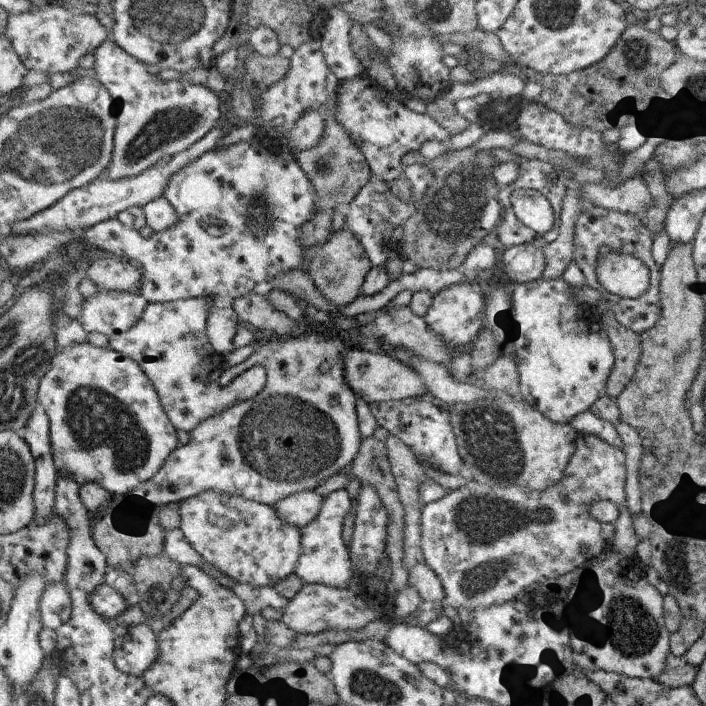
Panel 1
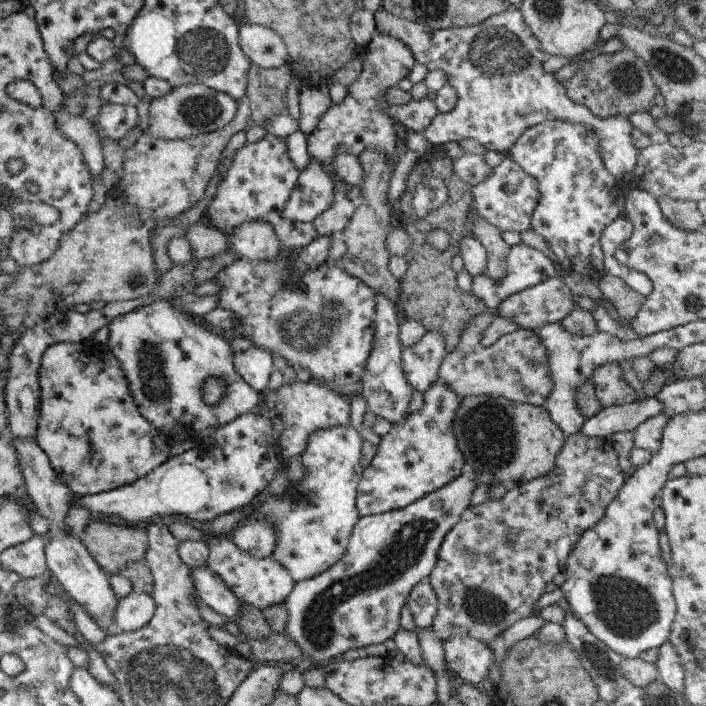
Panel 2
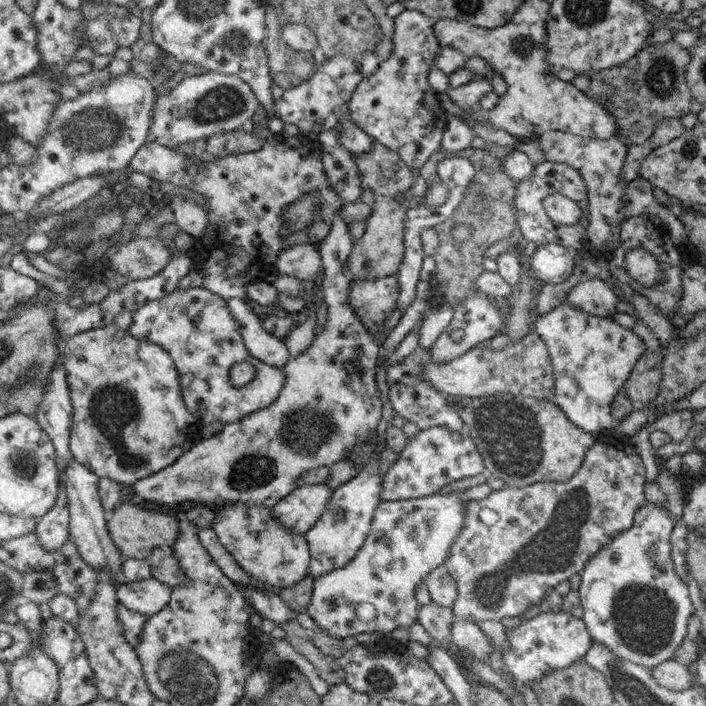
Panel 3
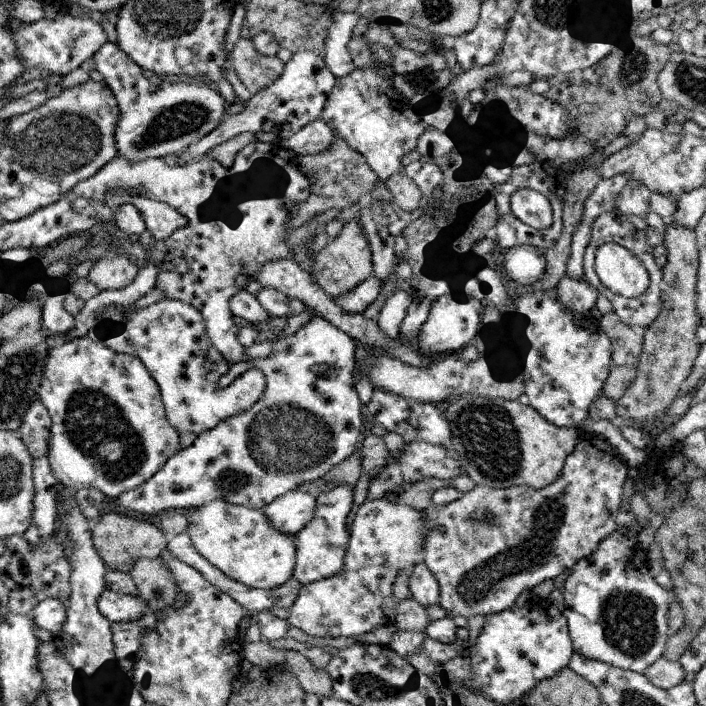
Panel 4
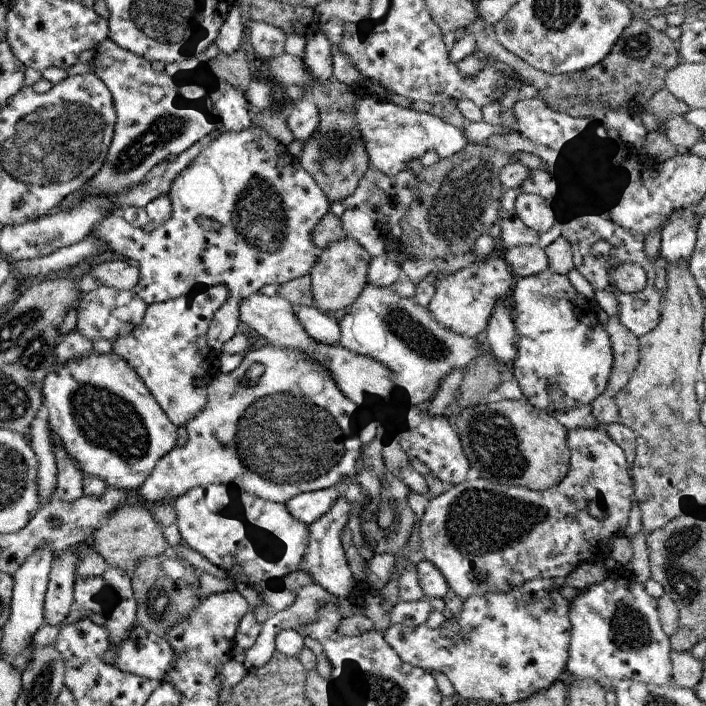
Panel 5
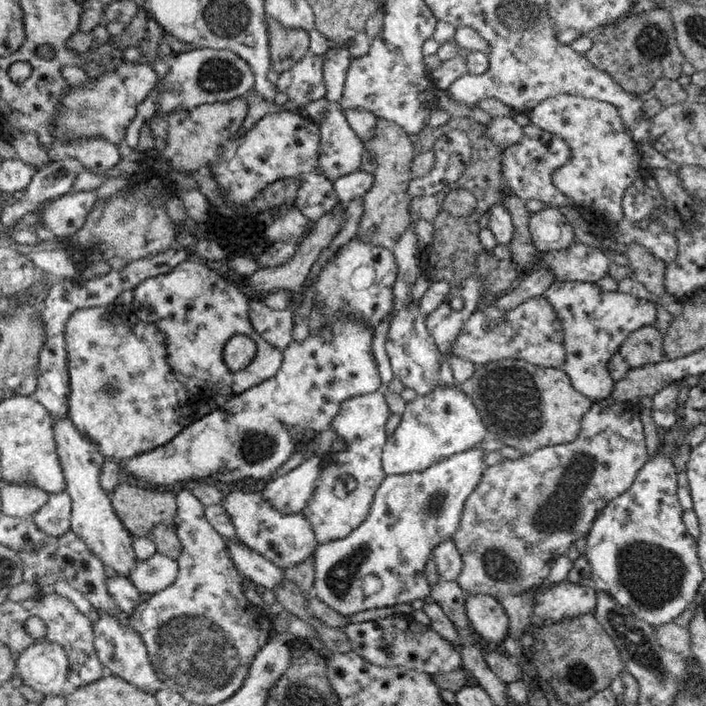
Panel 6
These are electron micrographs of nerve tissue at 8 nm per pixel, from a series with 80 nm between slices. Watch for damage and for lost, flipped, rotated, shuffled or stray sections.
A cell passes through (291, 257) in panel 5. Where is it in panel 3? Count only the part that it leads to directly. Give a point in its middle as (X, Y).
(246, 192)

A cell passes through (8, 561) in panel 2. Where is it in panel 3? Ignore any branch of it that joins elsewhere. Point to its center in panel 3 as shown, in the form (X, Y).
(52, 530)

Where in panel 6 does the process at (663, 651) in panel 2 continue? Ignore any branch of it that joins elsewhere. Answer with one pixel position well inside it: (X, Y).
(703, 640)

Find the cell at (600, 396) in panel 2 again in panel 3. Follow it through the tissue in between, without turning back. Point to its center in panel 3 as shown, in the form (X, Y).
(642, 387)

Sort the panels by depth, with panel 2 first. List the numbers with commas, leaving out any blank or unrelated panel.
2, 6, 3, 4, 1, 5

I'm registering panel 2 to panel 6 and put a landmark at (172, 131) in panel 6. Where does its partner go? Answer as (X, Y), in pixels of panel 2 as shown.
(147, 167)

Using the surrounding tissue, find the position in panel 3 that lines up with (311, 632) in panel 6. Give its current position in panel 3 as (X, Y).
(303, 660)

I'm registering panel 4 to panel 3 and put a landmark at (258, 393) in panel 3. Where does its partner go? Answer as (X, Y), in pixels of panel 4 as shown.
(235, 403)

